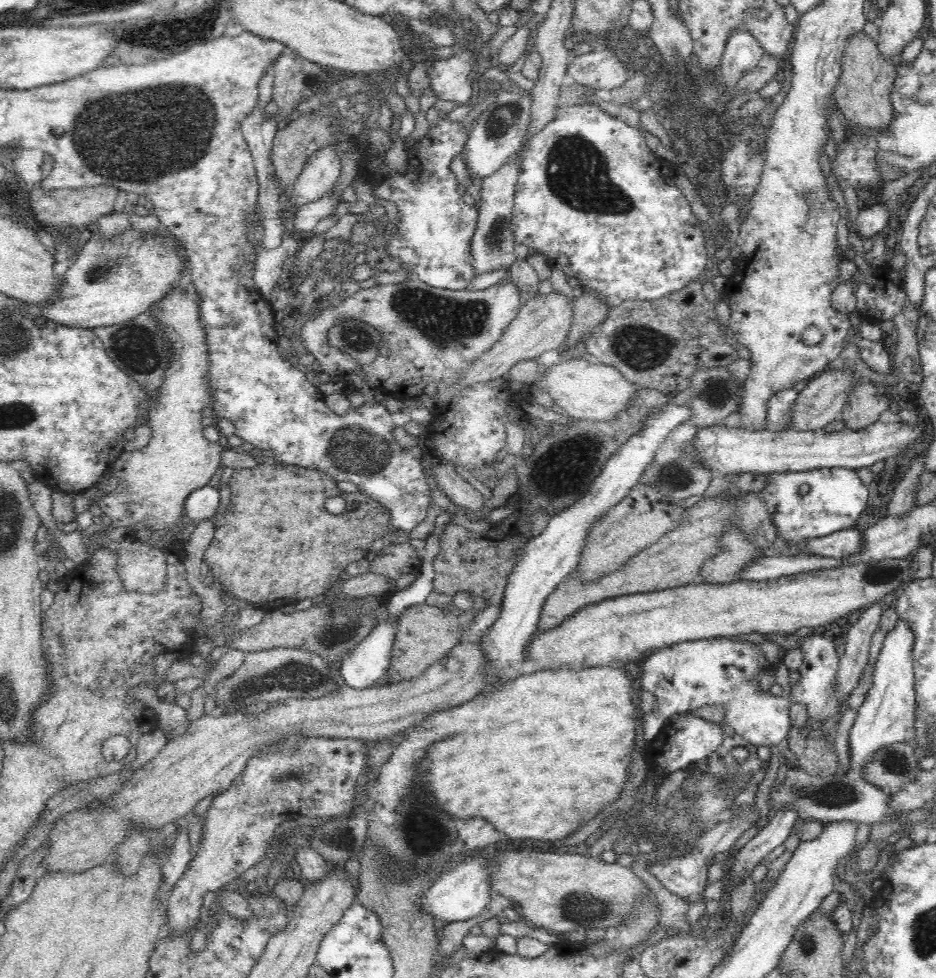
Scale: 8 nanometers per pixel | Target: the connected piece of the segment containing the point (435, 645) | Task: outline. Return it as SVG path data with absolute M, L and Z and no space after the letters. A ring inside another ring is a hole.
M474 597L474 606L468 612L462 612L451 604L440 608L422 603L408 608L397 620L398 632L390 668L385 675L386 685L419 678L432 664L445 658L460 643L462 628L472 624L476 613L487 607L489 604L485 598Z

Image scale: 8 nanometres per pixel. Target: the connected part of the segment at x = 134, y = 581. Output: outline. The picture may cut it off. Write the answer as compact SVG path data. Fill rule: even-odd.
M128 540L107 542L95 547L115 552L117 563L115 571L120 576L126 592L145 592L154 594L164 588L166 582L166 553L142 541Z

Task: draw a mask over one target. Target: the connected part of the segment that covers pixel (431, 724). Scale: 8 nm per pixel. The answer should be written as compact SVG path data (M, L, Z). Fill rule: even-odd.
M608 665L604 667L590 667L583 669L560 668L551 670L542 670L528 674L528 676L516 677L513 681L503 683L500 687L494 688L490 694L478 694L473 701L464 705L453 707L443 712L435 713L425 720L420 721L414 726L414 732L410 736L406 736L403 742L400 742L396 748L392 750L390 758L382 764L378 776L377 784L370 790L370 795L374 797L374 813L379 823L384 825L394 824L396 818L396 810L400 808L400 802L408 796L408 792L412 790L412 784L416 782L426 782L426 786L432 790L434 798L438 800L438 806L442 810L446 810L450 816L454 818L470 818L470 816L482 816L486 818L490 824L494 824L501 833L507 834L512 840L522 840L524 838L532 838L532 840L562 840L566 836L570 836L572 832L579 830L580 826L594 814L598 814L600 810L604 810L608 804L616 802L623 792L626 785L628 774L628 766L632 762L632 748L634 748L634 738L636 738L636 722L640 715L638 712L638 689L634 688L632 676L626 670L619 669L616 665Z

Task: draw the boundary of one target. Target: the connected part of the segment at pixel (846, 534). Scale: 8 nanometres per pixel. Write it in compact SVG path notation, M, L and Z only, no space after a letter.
M850 527L826 536L805 540L801 548L821 557L845 559L857 553L863 544L863 533Z

